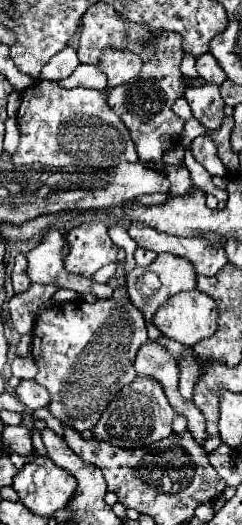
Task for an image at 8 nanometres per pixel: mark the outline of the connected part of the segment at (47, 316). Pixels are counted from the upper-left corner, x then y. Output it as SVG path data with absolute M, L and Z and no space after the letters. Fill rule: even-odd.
M119 286L113 290L111 300L97 300L93 304L87 304L85 300L73 300L63 304L53 304L45 308L33 328L33 342L31 342L31 356L37 362L38 372L35 380L49 390L49 404L47 410L61 420L63 426L75 428L77 432L91 430L107 404L113 400L113 396L127 384L135 380L135 356L143 342L147 342L147 326L143 320L143 314L133 306L133 302L127 296L127 286Z

